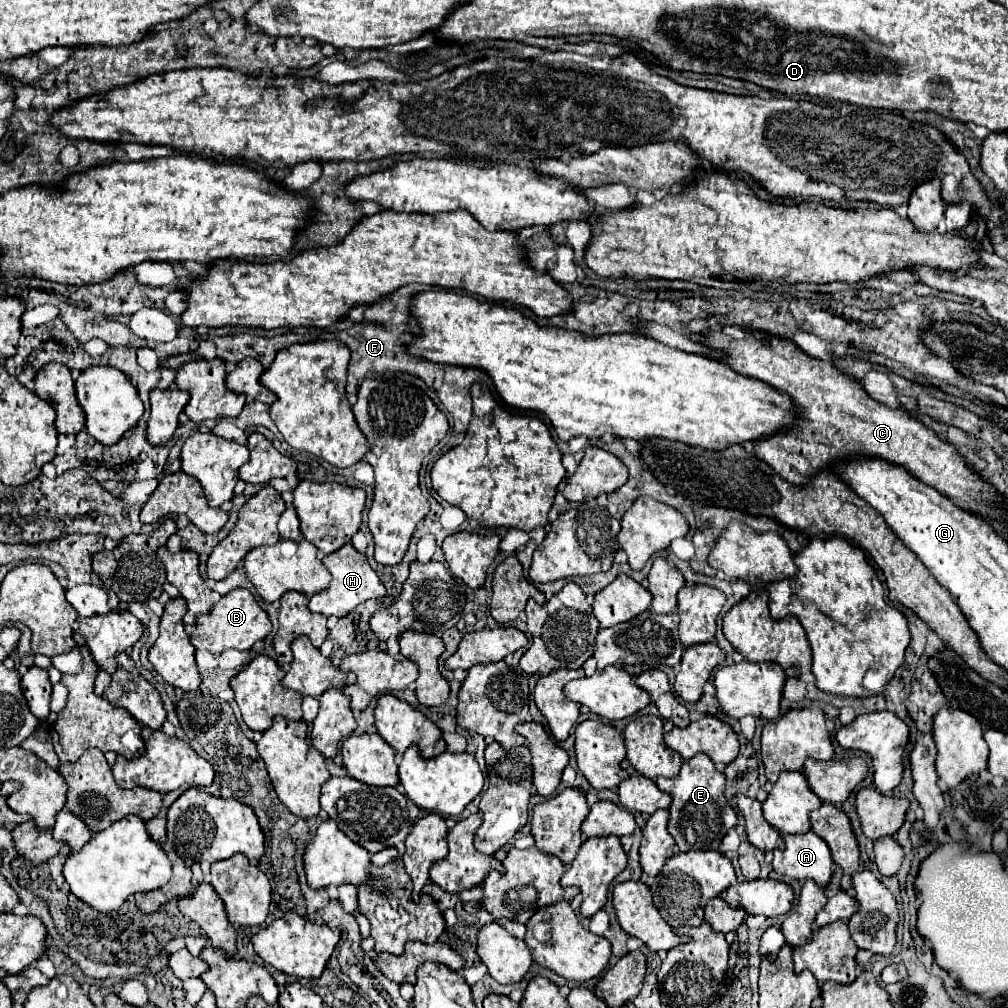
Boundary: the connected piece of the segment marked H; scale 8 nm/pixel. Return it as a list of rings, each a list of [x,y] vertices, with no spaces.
[[[350,543],[344,545],[342,549],[326,555],[322,559],[322,563],[326,565],[326,569],[332,575],[332,581],[328,585],[328,589],[312,595],[310,599],[310,611],[312,613],[320,613],[324,617],[346,617],[350,611],[354,611],[360,603],[368,601],[368,599],[380,599],[386,595],[386,587],[382,585],[382,581],[378,579],[378,575],[372,571],[372,567],[368,565],[368,559],[364,553],[358,553]]]

